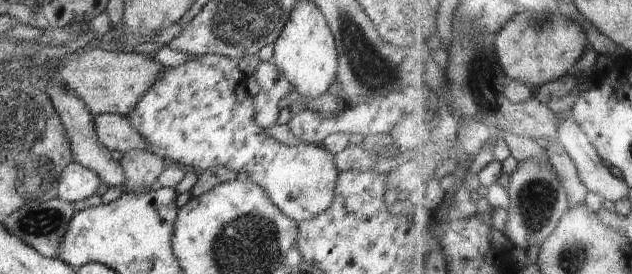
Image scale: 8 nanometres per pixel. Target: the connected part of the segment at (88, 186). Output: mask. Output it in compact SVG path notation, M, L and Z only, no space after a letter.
M73 161L61 171L56 196L68 203L77 202L95 194L101 182L92 170Z

